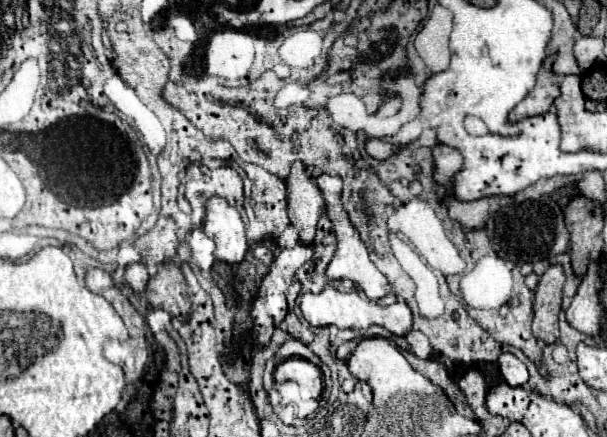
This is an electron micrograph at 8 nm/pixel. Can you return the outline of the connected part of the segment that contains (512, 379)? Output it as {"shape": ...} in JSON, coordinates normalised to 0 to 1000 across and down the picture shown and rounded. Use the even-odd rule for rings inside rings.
{"shape":[[[827,810],[820,819],[820,833],[824,833],[824,856],[837,883],[850,888],[870,874],[870,847],[847,810]]]}

